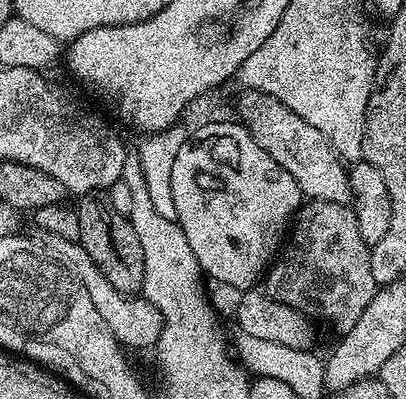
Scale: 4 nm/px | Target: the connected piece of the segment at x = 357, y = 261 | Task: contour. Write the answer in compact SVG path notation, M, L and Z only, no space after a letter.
M306 200L295 214L287 244L280 250L264 278L264 292L271 299L304 313L314 322L326 321L337 328L338 334L346 333L351 327L355 327L359 315L363 315L363 307L371 303L379 288L375 275L371 275L369 251L370 246L365 244L357 226L357 214L349 205Z

